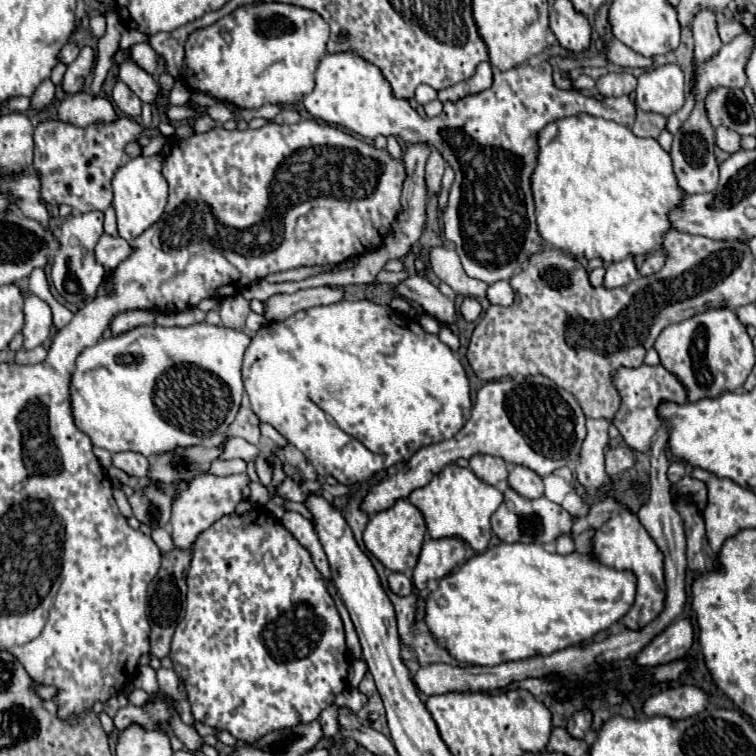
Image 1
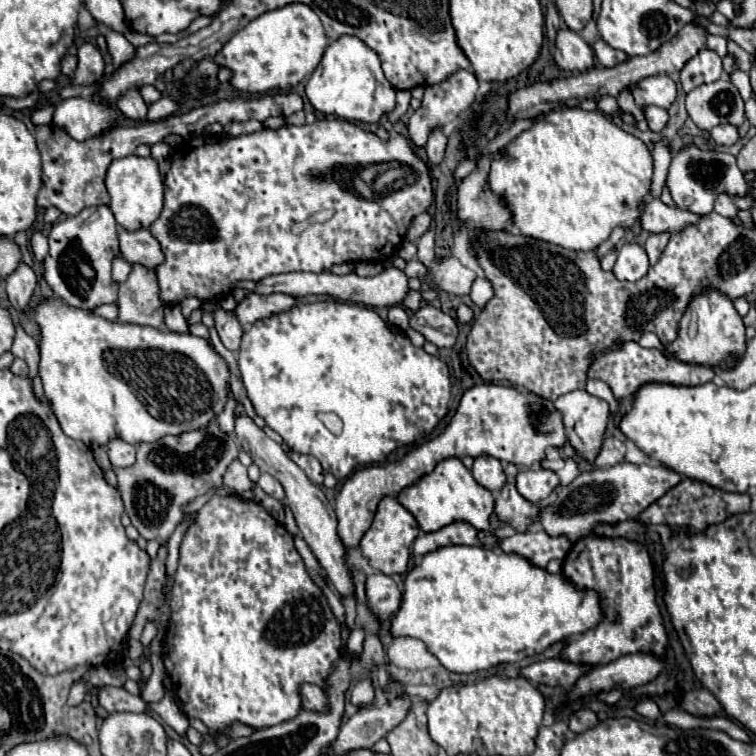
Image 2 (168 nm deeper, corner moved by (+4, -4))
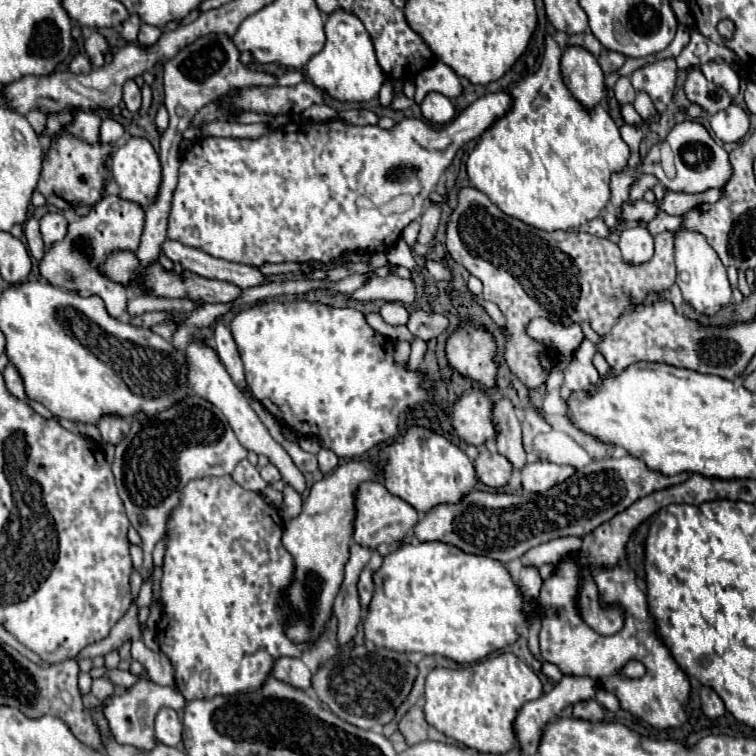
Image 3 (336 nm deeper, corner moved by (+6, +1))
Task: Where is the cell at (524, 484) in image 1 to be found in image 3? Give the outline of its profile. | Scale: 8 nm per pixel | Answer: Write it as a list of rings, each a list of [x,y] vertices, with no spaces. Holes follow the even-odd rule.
[[[531,463],[525,465],[521,471],[521,483],[525,491],[533,493],[545,493],[547,489],[555,487],[557,483],[563,483],[575,473],[575,467],[571,465],[557,465],[557,463]]]

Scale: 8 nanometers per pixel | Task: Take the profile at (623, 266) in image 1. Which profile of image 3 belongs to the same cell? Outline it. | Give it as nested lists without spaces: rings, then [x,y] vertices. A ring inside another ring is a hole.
[[[647,227],[625,229],[619,237],[619,249],[627,263],[641,265],[653,257],[653,235],[647,231]]]

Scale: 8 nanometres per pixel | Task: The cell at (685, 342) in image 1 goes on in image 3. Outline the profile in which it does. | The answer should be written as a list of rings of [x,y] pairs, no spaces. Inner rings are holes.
[[[681,229],[675,233],[675,263],[677,263],[677,285],[683,293],[683,299],[689,301],[697,311],[715,313],[721,305],[731,303],[733,295],[725,265],[721,263],[715,249],[707,243],[703,233],[691,229]]]

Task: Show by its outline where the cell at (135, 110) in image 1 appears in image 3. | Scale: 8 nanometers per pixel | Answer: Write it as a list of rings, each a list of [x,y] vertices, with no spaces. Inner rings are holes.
[[[129,79],[123,85],[123,101],[127,103],[129,111],[139,111],[139,107],[141,107],[141,89],[137,87],[137,83],[133,79]]]

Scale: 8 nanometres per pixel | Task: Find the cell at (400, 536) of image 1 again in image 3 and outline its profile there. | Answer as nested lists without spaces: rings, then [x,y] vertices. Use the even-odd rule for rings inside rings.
[[[363,481],[355,491],[355,521],[353,541],[363,547],[379,547],[381,543],[401,543],[415,527],[419,513],[403,499],[391,495],[381,481]]]

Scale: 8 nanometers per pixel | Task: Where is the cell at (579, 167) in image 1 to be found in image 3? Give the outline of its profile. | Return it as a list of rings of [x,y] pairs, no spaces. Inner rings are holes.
[[[547,37],[547,49],[539,71],[509,85],[511,109],[479,137],[467,159],[467,175],[473,187],[485,193],[507,215],[543,231],[565,231],[601,217],[609,203],[609,177],[613,171],[627,167],[631,155],[627,143],[619,135],[619,127],[605,107],[595,107],[589,113],[577,103],[577,99],[573,99],[561,77],[561,53],[561,47]]]

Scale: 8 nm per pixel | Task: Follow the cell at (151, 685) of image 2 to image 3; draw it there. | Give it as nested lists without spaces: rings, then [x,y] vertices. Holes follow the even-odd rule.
[[[163,707],[155,717],[155,737],[165,745],[177,747],[181,743],[181,727],[177,711],[171,707]]]

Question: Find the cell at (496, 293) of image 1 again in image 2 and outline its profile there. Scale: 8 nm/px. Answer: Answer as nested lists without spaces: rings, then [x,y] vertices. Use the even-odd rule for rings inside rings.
[[[477,278],[475,280],[475,284],[473,284],[473,288],[471,288],[471,300],[475,302],[475,306],[479,306],[479,308],[483,308],[491,298],[493,298],[493,286],[491,286],[491,282],[487,280],[487,278]]]

